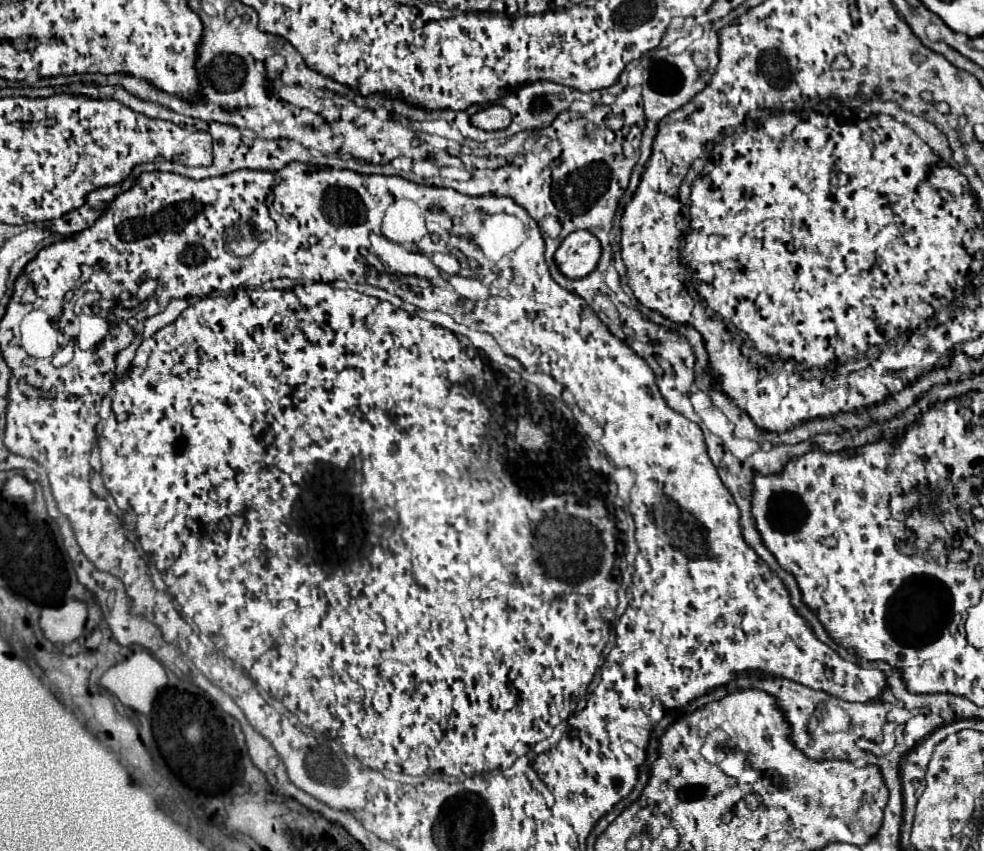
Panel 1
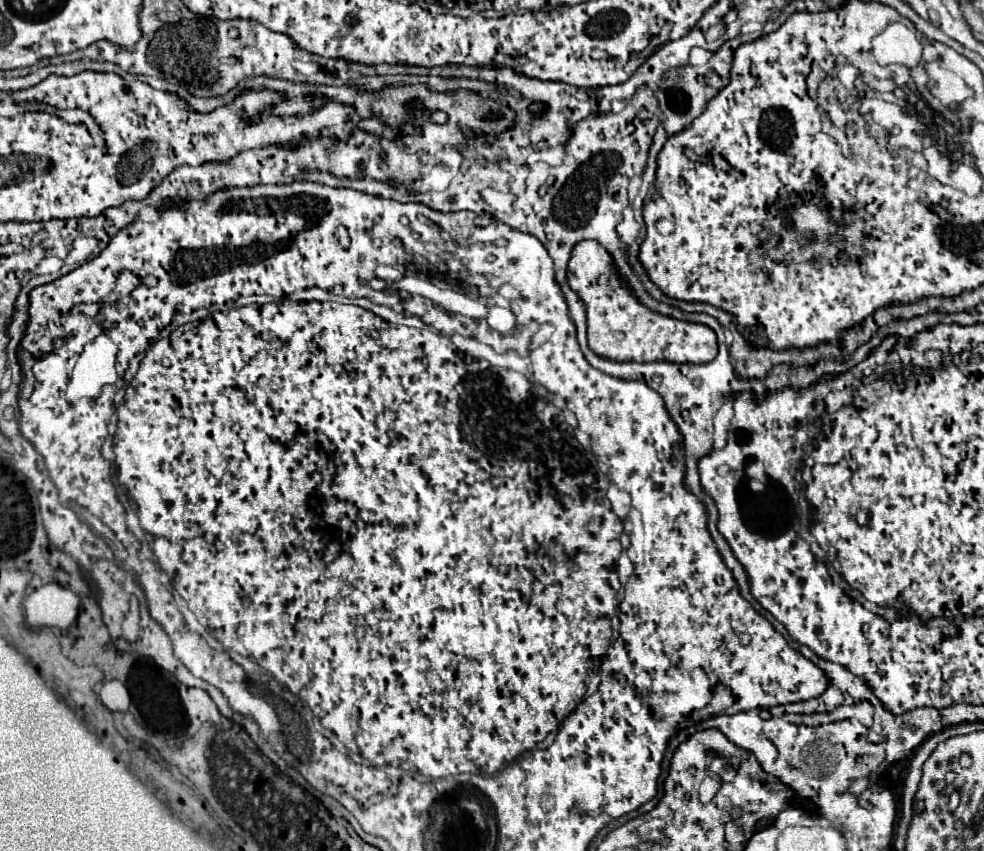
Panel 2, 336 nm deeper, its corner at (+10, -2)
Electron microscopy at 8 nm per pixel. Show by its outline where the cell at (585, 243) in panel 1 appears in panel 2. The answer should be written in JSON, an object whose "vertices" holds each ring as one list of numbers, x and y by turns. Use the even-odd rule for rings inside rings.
{"vertices":[[583,240,575,246,569,270,569,286,579,294,587,306,587,340,589,348,607,360,615,362,711,362,717,356,717,336,705,324,677,320,659,312,653,312,627,286,613,264,613,256,595,240]]}

